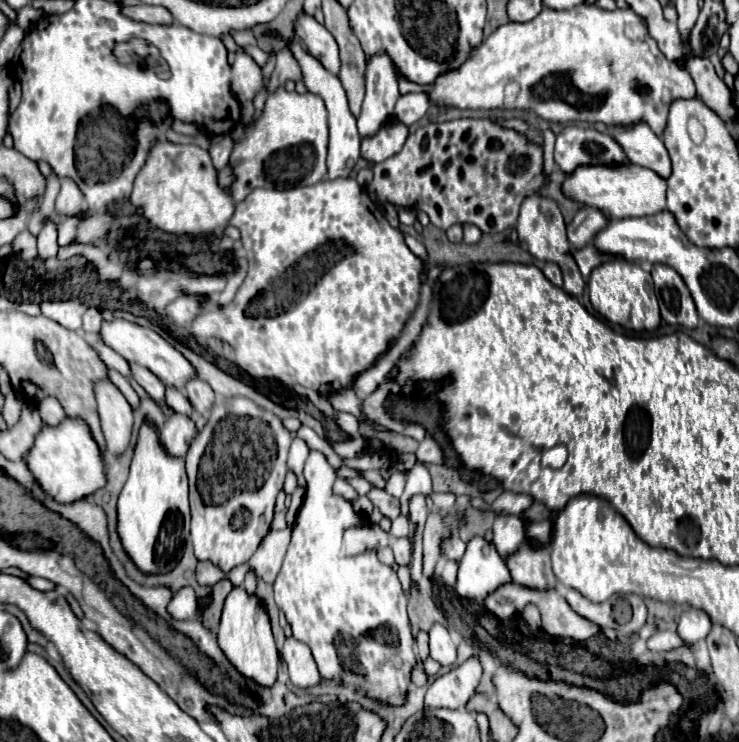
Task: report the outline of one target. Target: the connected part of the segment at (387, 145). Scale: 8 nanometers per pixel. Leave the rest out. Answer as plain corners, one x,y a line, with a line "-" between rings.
388,120
376,136
362,140
362,156
372,164
384,162
386,158
402,150
406,138
408,138
408,128
404,124

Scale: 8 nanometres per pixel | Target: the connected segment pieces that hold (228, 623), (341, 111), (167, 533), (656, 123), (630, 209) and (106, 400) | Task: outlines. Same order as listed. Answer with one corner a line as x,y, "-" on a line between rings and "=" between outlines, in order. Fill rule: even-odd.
234,588
224,604
220,630
218,630
218,646
232,662
232,666
246,678
254,680
258,686
272,686
278,674
278,649
274,644
270,618
262,608
256,596
248,596
244,588
=
298,40
288,42
292,56
296,58
300,70
302,70
302,82
306,84
306,90
312,94
318,94
324,100
324,106
328,110
328,128
330,128
330,146
328,146
328,178
342,178
348,176
350,170
354,168
356,160
360,158
360,134
356,130
356,118
348,110
348,100
346,92
338,80
338,76
330,74
314,56
310,56
=
146,422
140,430
134,450
130,476
118,498
118,538
124,552
142,574
166,574
182,558
186,538
190,534
188,478
182,458
170,458
160,448
154,424
-
160,536
160,542
156,542
=
580,4
570,10
544,8
536,18
528,22
508,22
490,32
476,48
470,50
466,62
460,68
440,74
432,84
416,84
402,76
398,70
400,94
424,92
428,100
440,108
460,110
494,110
494,108
516,108
536,112
548,122
602,122
606,126
632,126
638,122
648,124
658,136
666,128
668,108
672,100
694,98
696,88
692,76
680,70
676,62
668,60
648,36
644,20
628,10
606,12
598,6
-
514,84
518,96
506,104
506,86
=
636,164
628,166
580,166
576,172
568,174
562,186
564,194
572,200
584,202
586,206
598,208
612,218
630,218
630,216
648,216
662,212
666,208
666,180
656,176
648,168
=
110,380
96,382
94,392
98,400
98,414
102,420
102,432
106,436
106,450
112,456
122,456
132,436
132,408
126,402
124,394

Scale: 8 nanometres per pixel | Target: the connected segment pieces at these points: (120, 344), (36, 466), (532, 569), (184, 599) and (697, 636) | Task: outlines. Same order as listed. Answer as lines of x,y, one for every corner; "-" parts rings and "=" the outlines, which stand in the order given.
114,318
112,322
102,320
102,328
100,328
98,336
100,336
100,340
106,346
110,346
112,350
116,350
128,362
136,362
136,364
146,366
148,370
152,370
156,376
160,376
160,380
166,382
166,386
182,388
184,380
188,380
188,376
196,376
194,366
174,346
170,346
162,336
158,336
152,328
144,328
144,326
138,326
134,322
=
66,418
56,428
42,428
22,460
26,462
40,488
60,504
70,504
84,496
90,496
106,484
104,462
98,444
92,440
92,434
82,420
=
524,542
520,550
506,560
512,580
526,588
550,590
556,586
556,578
548,560
548,546
538,548
536,544
=
184,586
178,592
174,592
174,596
168,604
168,614
174,620
192,620
192,618
196,618
196,610
198,610
198,602
196,602
196,594
190,586
=
688,608
678,622
678,636
684,642
698,642
708,636
708,628
712,628
712,620
706,612
700,612
698,608

